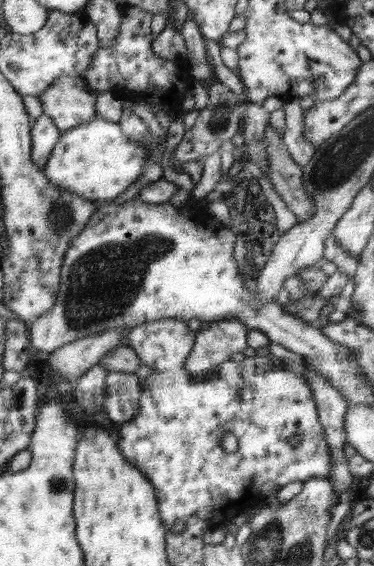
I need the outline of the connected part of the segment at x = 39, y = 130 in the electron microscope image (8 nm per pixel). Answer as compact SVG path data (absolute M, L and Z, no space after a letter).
M42 114L32 122L32 158L37 167L43 169L49 161L52 149L63 135L49 115Z

